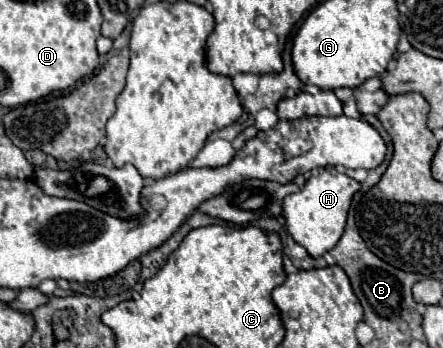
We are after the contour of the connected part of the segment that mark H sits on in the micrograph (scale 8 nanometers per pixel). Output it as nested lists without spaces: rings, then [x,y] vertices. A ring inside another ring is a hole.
[[[333,166],[317,170],[297,194],[289,194],[283,200],[283,216],[287,220],[287,232],[313,258],[323,256],[325,252],[335,248],[339,238],[343,236],[345,222],[347,222],[347,212],[349,212],[353,194],[359,188],[361,188],[359,182],[355,182],[347,174],[337,172]]]

